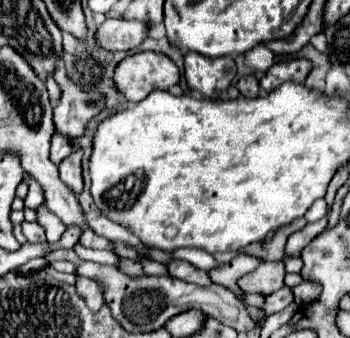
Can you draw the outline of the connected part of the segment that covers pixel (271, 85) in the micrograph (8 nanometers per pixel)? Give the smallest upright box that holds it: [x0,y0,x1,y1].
[260,59,312,91]

